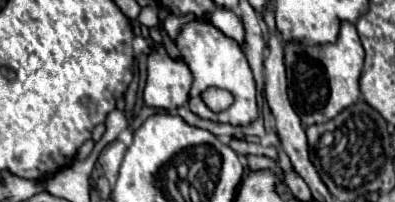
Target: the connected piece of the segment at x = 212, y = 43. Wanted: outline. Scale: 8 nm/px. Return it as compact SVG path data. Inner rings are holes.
M193 18L191 22L187 22L179 36L177 36L177 48L183 56L183 60L189 64L191 72L193 72L193 92L191 92L191 100L189 100L189 108L199 114L201 118L209 118L215 122L229 122L229 124L249 124L257 118L257 102L255 102L255 80L251 74L251 68L247 64L247 58L239 46L237 40L227 38L221 30L217 30L209 20L199 20ZM209 86L215 88L225 88L233 94L235 102L225 110L225 112L213 112L203 100L201 94L203 90L207 90Z

